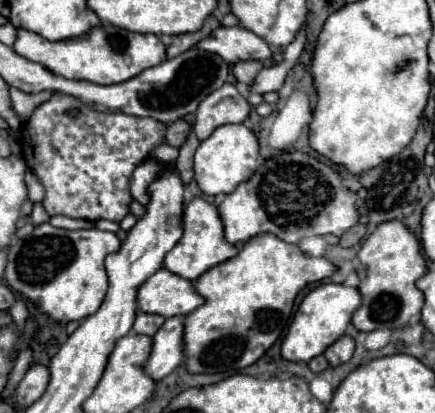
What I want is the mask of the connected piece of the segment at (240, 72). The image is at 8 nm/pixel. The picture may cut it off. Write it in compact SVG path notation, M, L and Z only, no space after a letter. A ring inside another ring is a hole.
M239 61L233 69L233 75L237 77L241 87L249 87L251 81L255 79L255 75L263 69L261 61Z

